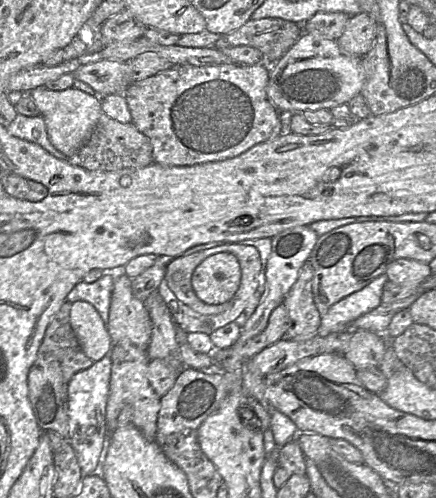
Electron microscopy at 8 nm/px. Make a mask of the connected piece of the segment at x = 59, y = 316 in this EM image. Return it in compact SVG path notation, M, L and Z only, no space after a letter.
M65 301L48 324L37 357L28 373L29 400L39 427L53 431L69 440L69 416L67 404L68 384L79 371L93 365L94 361L82 351L69 320L72 303Z

